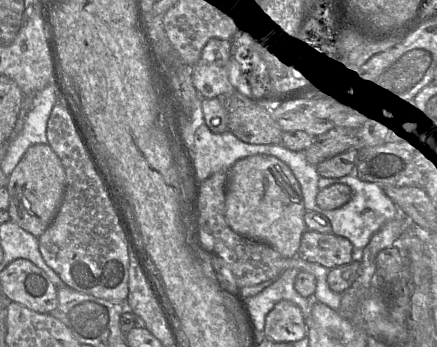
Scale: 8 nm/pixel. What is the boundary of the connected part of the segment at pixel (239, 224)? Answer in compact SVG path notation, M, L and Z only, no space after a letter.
M271 155L238 160L228 171L225 216L238 234L262 241L286 258L297 255L306 225L306 209L300 185L289 166Z

